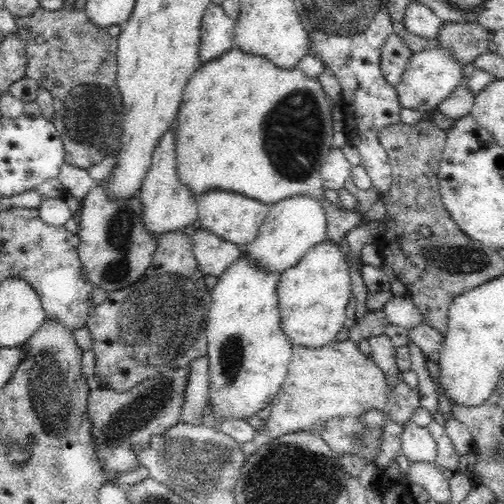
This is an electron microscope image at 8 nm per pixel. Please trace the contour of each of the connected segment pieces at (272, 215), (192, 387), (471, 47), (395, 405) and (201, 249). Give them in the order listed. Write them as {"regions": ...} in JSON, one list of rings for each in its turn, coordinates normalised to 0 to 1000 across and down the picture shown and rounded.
{"regions":[[[[585,385],[538,407],[512,468],[482,492],[516,530],[558,544],[583,528],[619,488],[643,480],[649,460],[651,435],[639,399],[631,391]]],[[[413,706],[385,714],[373,734],[373,768],[357,835],[397,841],[417,784],[417,714]]],[[[889,44],[873,52],[863,79],[877,93],[889,93],[909,125],[925,129],[970,101],[972,62],[948,46]]],[[[675,675],[655,679],[639,690],[607,690],[603,687],[583,688],[583,706],[577,710],[571,742],[560,770],[534,804],[536,823],[522,833],[518,847],[506,849],[508,859],[528,861],[532,869],[544,871],[577,857],[625,857],[627,845],[651,833],[679,833],[687,825],[710,825],[716,817],[734,812],[758,812],[766,815],[768,835],[790,835],[808,839],[813,825],[827,810],[835,808],[831,774],[817,774],[802,756],[790,762],[786,772],[774,772],[762,760],[762,738],[750,732],[732,706],[710,694],[710,683],[698,675]]],[[[405,450],[391,454],[377,470],[381,498],[401,544],[425,544],[435,550],[480,498],[478,488],[437,472]]]]}

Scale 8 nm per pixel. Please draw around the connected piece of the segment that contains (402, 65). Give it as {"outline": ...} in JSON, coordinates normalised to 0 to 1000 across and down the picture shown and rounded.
{"outline":[[[784,63],[772,69],[754,111],[754,133],[770,165],[790,171],[798,163],[798,149],[817,109],[817,99],[798,73]]]}

